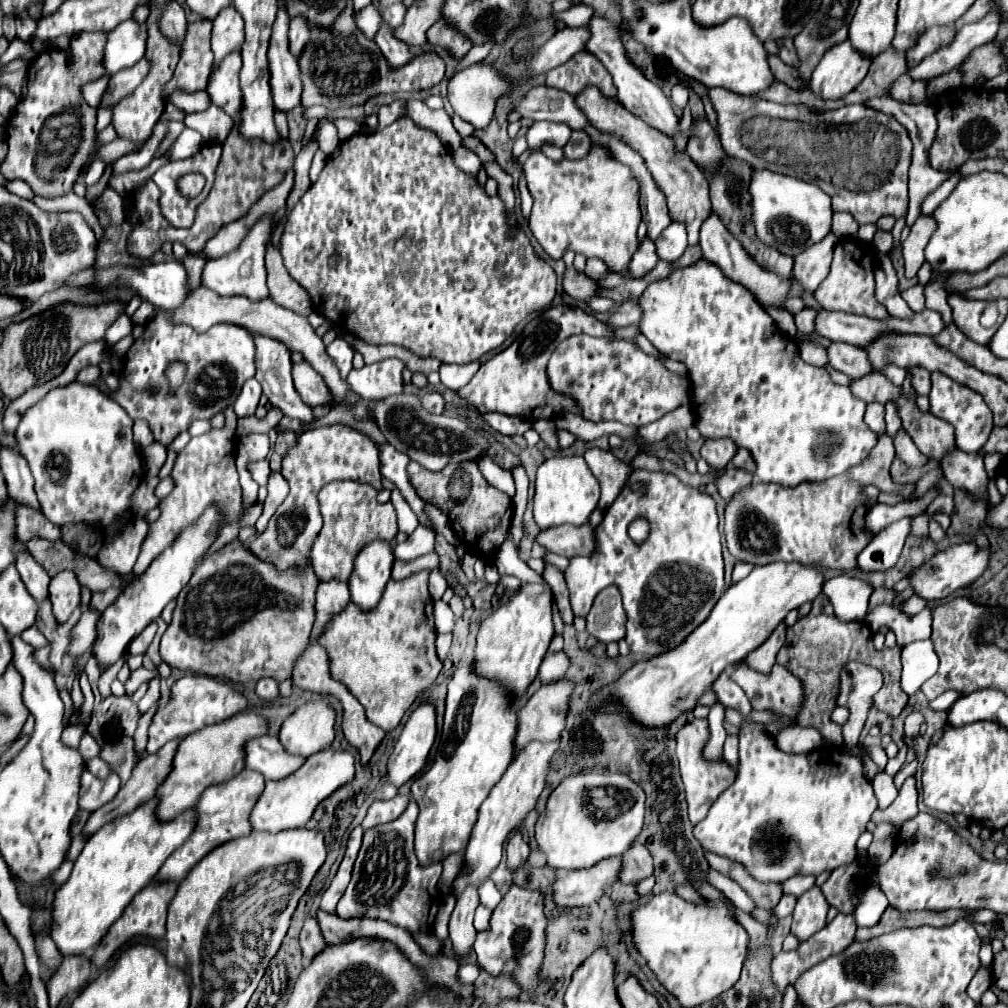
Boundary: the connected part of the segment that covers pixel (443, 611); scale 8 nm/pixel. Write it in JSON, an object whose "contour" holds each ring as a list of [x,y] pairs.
{"contour":[[[443,600],[435,602],[435,626],[437,632],[451,632],[453,630],[453,612],[449,608],[449,604],[445,604]]]}

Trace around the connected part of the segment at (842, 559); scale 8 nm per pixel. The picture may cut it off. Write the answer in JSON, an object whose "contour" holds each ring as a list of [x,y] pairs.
{"contour":[[[845,474],[839,478],[829,478],[823,482],[801,482],[795,488],[785,488],[779,484],[753,484],[737,492],[725,506],[725,540],[727,550],[735,560],[763,566],[769,562],[801,562],[816,564],[824,568],[849,572],[857,566],[857,554],[873,538],[865,524],[867,510],[875,504],[875,498],[865,496],[863,486],[849,480]]]}

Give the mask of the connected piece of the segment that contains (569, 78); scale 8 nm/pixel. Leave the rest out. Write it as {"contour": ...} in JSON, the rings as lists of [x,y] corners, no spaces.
{"contour":[[[585,50],[577,52],[563,66],[551,70],[545,78],[545,86],[565,90],[571,96],[577,96],[587,86],[597,86],[603,96],[609,96],[609,100],[617,100],[615,86],[611,82],[609,72],[603,68],[603,64],[595,56],[591,56]]]}

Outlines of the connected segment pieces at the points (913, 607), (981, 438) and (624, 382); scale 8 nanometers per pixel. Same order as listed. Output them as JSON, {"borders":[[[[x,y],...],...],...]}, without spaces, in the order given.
{"borders":[[[[911,596],[905,604],[903,604],[903,608],[901,608],[901,612],[903,614],[907,614],[907,616],[915,616],[919,610],[923,610],[927,606],[927,602],[925,600],[921,600],[919,596]]],[[[935,372],[931,374],[931,392],[929,392],[929,412],[937,418],[943,418],[955,428],[955,444],[969,454],[977,454],[977,450],[983,448],[987,442],[991,430],[993,430],[993,416],[987,404],[983,402],[983,396],[973,392],[967,386],[961,386],[953,382],[951,378]]],[[[581,334],[581,336],[571,336],[571,338],[563,340],[555,348],[555,352],[547,364],[547,378],[549,378],[549,384],[555,392],[561,392],[569,398],[575,398],[581,408],[581,418],[591,420],[591,422],[617,420],[625,426],[639,428],[639,426],[645,426],[645,424],[659,420],[667,412],[673,412],[681,404],[689,402],[687,380],[669,372],[657,358],[641,352],[639,348],[635,348],[635,344],[631,344],[627,340],[617,340],[617,338],[607,342],[603,338],[593,338],[593,336]]]]}

